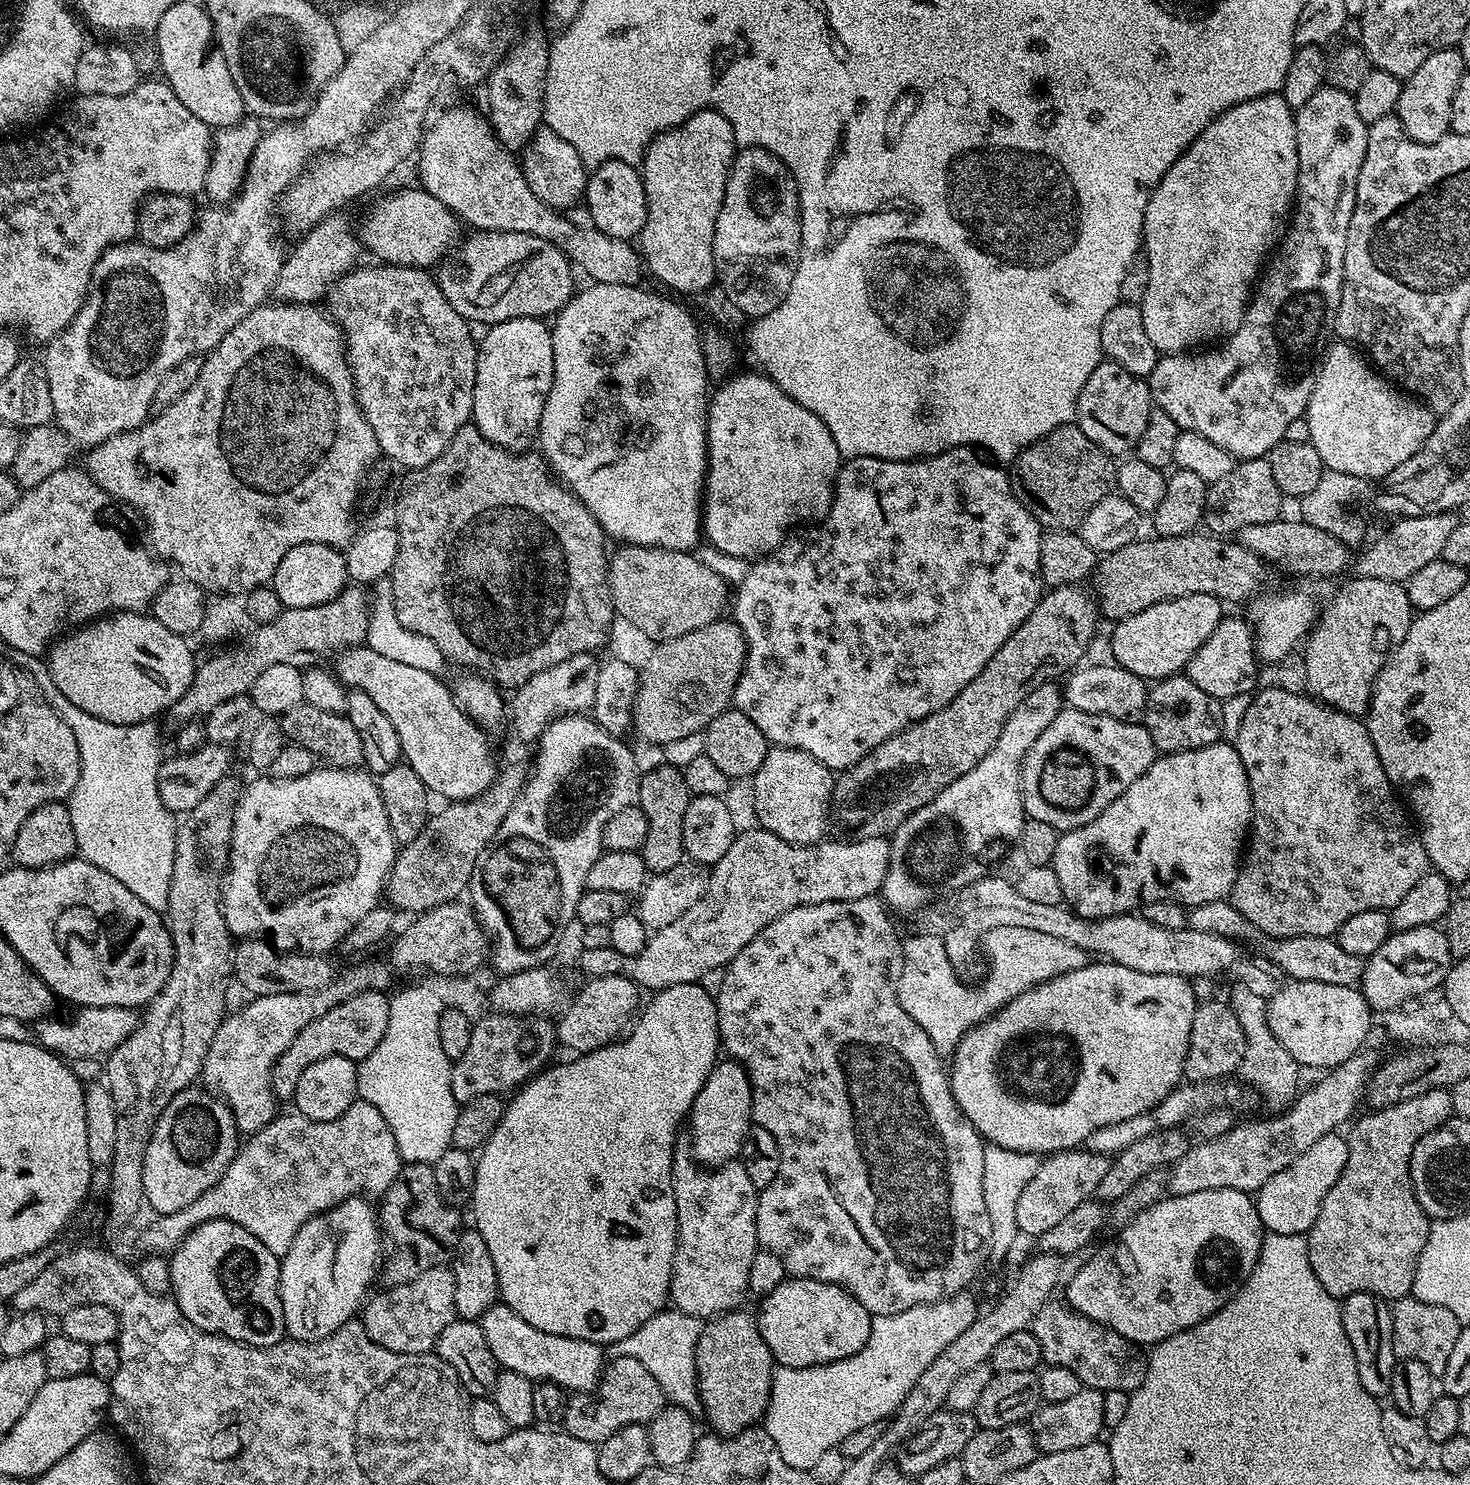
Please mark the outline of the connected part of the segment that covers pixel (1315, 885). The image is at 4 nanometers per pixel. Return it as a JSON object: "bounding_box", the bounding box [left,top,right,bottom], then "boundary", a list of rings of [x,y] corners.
{"bounding_box":[1230,687,1430,936],"boundary":[[[1268,687],[1261,688],[1252,696],[1250,706],[1246,706],[1246,714],[1242,714],[1242,726],[1238,726],[1238,738],[1234,741],[1238,750],[1238,758],[1242,758],[1242,766],[1246,770],[1246,778],[1252,795],[1252,823],[1250,835],[1246,840],[1246,851],[1243,853],[1240,869],[1236,872],[1236,881],[1230,897],[1232,905],[1254,926],[1266,936],[1331,936],[1354,914],[1362,914],[1362,910],[1378,910],[1383,912],[1398,906],[1402,898],[1414,885],[1418,878],[1430,871],[1426,846],[1420,841],[1419,831],[1414,827],[1397,789],[1388,781],[1386,770],[1382,770],[1382,762],[1378,762],[1378,750],[1374,750],[1374,742],[1368,733],[1367,723],[1359,716],[1351,716],[1337,708],[1331,708],[1321,700],[1313,700],[1299,691]]]}

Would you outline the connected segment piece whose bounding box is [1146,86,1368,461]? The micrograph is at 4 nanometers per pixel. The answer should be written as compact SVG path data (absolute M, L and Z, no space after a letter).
M1322 87L1310 97L1306 106L1295 109L1294 115L1298 178L1290 223L1255 285L1238 330L1211 350L1161 355L1146 378L1153 405L1166 410L1181 432L1210 438L1210 442L1222 446L1222 450L1235 456L1237 461L1267 457L1269 450L1284 439L1290 422L1308 411L1320 363L1333 335L1332 320L1342 294L1346 230L1350 226L1350 214L1354 214L1358 170L1362 170L1362 158L1366 158L1368 125L1358 118L1353 93Z

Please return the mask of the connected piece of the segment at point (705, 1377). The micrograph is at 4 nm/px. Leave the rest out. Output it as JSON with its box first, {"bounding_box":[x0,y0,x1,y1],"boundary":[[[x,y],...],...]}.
{"bounding_box":[696,1310,774,1436],"boundary":[[[737,1310],[713,1316],[699,1329],[696,1338],[696,1383],[700,1385],[702,1416],[708,1419],[713,1433],[718,1436],[736,1436],[740,1432],[763,1421],[768,1410],[768,1399],[772,1393],[774,1361],[766,1342],[762,1342],[760,1328],[753,1313]]]}

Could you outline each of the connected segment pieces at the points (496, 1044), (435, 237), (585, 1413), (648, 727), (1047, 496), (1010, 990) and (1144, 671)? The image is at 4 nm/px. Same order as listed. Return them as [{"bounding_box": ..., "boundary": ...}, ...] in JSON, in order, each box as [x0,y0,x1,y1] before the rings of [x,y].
[{"bounding_box":[452,1011,558,1106],"boundary":[[[494,1011],[487,1015],[473,1023],[468,1049],[452,1065],[452,1093],[460,1106],[482,1094],[508,1094],[519,1089],[553,1059],[552,1051],[558,1048],[556,1025],[544,1017],[547,1015],[511,1016]]]},{"bounding_box":[358,188,461,269],"boundary":[[[400,188],[393,196],[384,196],[358,220],[358,235],[365,253],[373,252],[377,261],[411,268],[431,269],[452,251],[461,239],[461,221],[434,194],[425,188]]]},{"bounding_box":[562,1356,665,1446],"boundary":[[[617,1356],[605,1363],[604,1373],[601,1374],[599,1382],[592,1391],[578,1392],[568,1396],[568,1405],[564,1411],[562,1428],[569,1436],[582,1438],[582,1442],[590,1442],[598,1446],[603,1440],[610,1438],[610,1434],[622,1430],[622,1426],[630,1426],[631,1424],[647,1425],[648,1421],[654,1418],[654,1414],[658,1414],[658,1410],[664,1408],[665,1403],[658,1382],[654,1382],[650,1370],[646,1370],[646,1366],[642,1366],[642,1362],[638,1362],[638,1358]]]},{"bounding_box":[631,618,747,746],"boundary":[[[730,618],[715,620],[699,630],[682,634],[679,638],[659,641],[655,647],[654,656],[642,664],[640,685],[632,707],[631,731],[637,732],[648,744],[663,746],[678,738],[693,736],[695,732],[704,732],[708,723],[718,718],[718,714],[729,711],[738,678],[744,669],[747,648],[741,628]]]},{"bounding_box":[1010,422,1117,532],"boundary":[[[1073,422],[1050,430],[1050,434],[1023,448],[1011,461],[1010,479],[1018,502],[1030,510],[1041,529],[1067,532],[1079,529],[1082,518],[1086,518],[1102,498],[1113,495],[1117,467],[1117,461],[1094,446]]]},{"bounding_box":[898,926,1090,1054],"boundary":[[[1002,926],[1001,932],[992,932],[992,980],[980,988],[980,992],[969,992],[965,986],[958,982],[958,978],[953,978],[950,970],[950,959],[946,958],[945,947],[939,935],[933,936],[912,936],[903,941],[904,965],[902,966],[902,978],[898,978],[898,1002],[926,1034],[930,1034],[930,1042],[941,1054],[948,1054],[956,1047],[956,1043],[964,1037],[964,1033],[976,1024],[981,1024],[983,1020],[994,1015],[995,1012],[1005,1008],[1018,994],[1046,982],[1050,978],[1058,978],[1061,972],[1078,970],[1090,963],[1089,953],[1082,951],[1071,942],[1065,942],[1058,938],[1053,938],[1047,934],[1038,934],[1038,930],[1022,930],[1022,926]]]},{"bounding_box":[1112,594,1225,682],"boundary":[[[1186,594],[1158,606],[1146,606],[1142,614],[1119,621],[1112,632],[1112,656],[1130,674],[1138,674],[1146,682],[1164,680],[1183,673],[1194,654],[1214,634],[1225,615],[1225,605],[1210,594]]]}]

